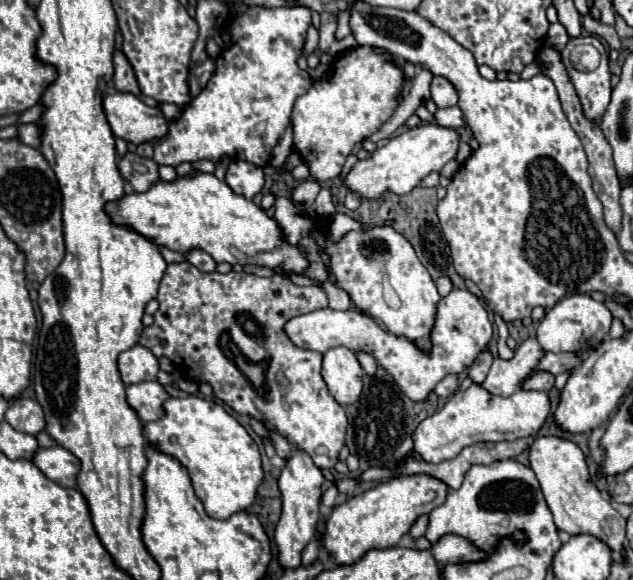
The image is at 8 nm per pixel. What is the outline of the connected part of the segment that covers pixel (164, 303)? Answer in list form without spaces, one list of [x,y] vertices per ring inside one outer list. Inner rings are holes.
[[[183,261],[183,263],[169,263],[167,265],[167,271],[165,271],[165,277],[161,279],[161,285],[159,285],[159,295],[157,295],[157,301],[159,301],[159,309],[157,313],[153,315],[155,321],[151,327],[143,329],[141,333],[141,339],[139,343],[143,347],[147,347],[149,351],[153,351],[155,357],[169,357],[173,361],[173,365],[177,365],[177,369],[181,371],[181,375],[185,375],[187,379],[193,379],[193,381],[207,381],[211,387],[213,387],[213,393],[215,397],[219,397],[225,405],[229,405],[233,411],[237,413],[243,413],[243,415],[249,415],[249,417],[255,417],[255,419],[261,419],[261,421],[267,421],[271,427],[275,427],[291,445],[307,451],[313,459],[313,463],[319,467],[319,469],[333,469],[335,463],[339,461],[339,451],[343,447],[343,441],[345,441],[345,427],[347,427],[347,417],[345,417],[345,409],[335,401],[335,397],[329,393],[325,381],[321,381],[321,353],[317,351],[307,351],[307,349],[299,349],[295,347],[285,335],[283,335],[283,323],[295,315],[301,315],[301,313],[311,313],[311,311],[317,311],[317,309],[323,309],[327,307],[327,295],[323,293],[321,287],[301,287],[301,285],[295,285],[289,277],[285,275],[273,275],[273,277],[257,277],[257,275],[247,275],[247,273],[203,273],[199,271],[195,265]],[[261,363],[261,391],[259,391],[259,383],[253,383],[251,377],[247,375],[249,369],[257,369],[255,365]]]

